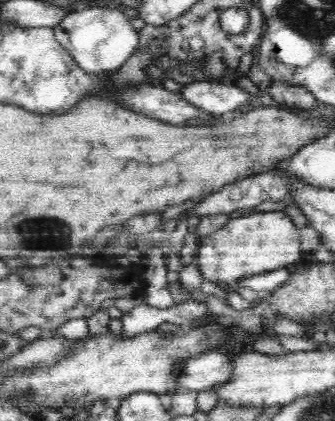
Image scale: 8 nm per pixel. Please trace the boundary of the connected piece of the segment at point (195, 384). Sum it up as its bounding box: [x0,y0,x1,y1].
[177,351,233,391]

